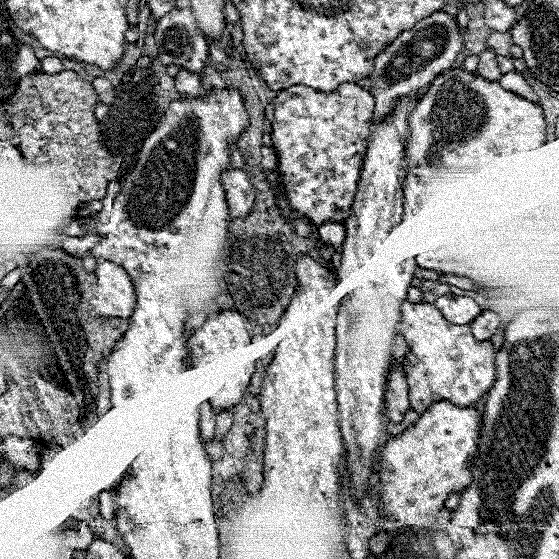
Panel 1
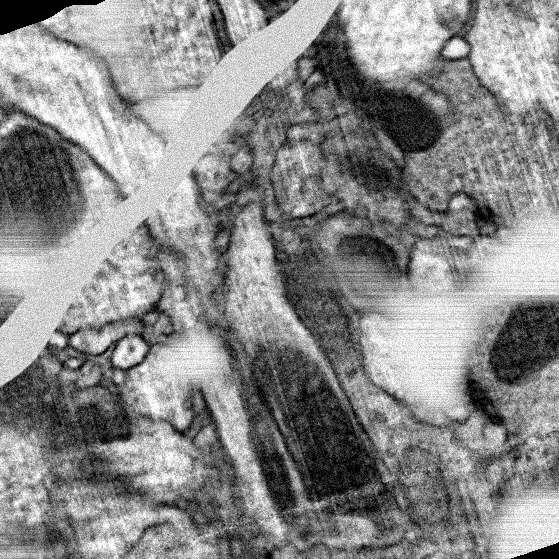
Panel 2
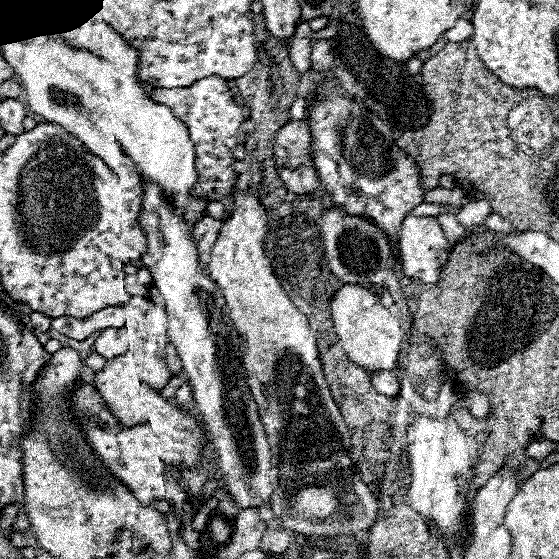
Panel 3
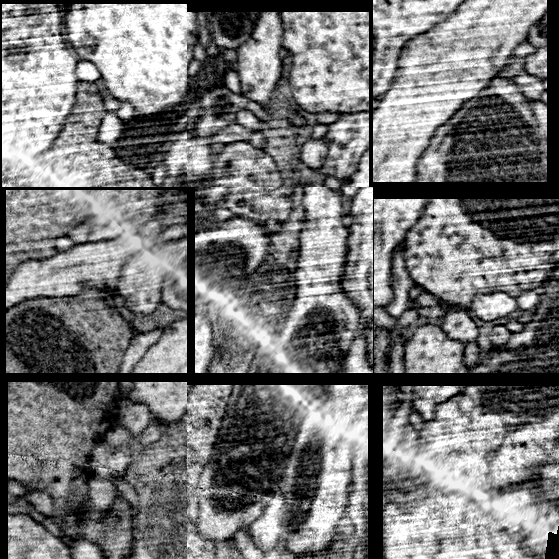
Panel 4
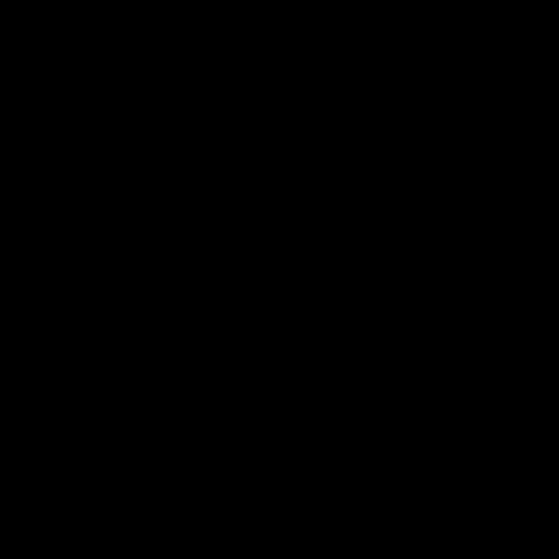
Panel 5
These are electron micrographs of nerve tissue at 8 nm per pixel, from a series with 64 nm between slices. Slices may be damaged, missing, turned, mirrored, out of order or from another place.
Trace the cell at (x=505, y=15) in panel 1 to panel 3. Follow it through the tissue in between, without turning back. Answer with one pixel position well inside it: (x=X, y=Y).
(x=10, y=88)

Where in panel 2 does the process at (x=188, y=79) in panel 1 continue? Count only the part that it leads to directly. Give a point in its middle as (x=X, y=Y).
(x=320, y=92)

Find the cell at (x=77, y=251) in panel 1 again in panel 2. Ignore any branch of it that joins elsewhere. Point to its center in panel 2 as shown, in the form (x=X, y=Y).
(x=423, y=231)

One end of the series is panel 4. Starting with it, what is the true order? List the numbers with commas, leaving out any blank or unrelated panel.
4, 2, 3, 1

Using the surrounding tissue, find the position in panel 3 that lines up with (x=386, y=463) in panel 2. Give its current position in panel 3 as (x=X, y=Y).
(x=354, y=438)

